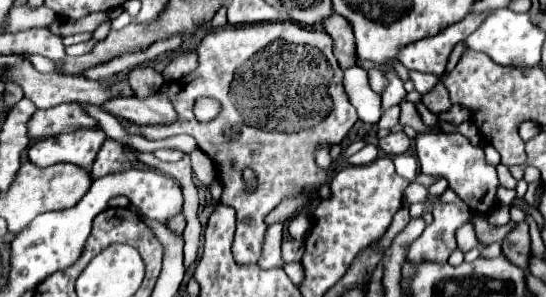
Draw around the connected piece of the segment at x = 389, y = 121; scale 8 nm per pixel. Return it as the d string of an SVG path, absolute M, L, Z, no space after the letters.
M395 105L395 107L389 107L389 111L385 111L385 115L381 117L379 127L381 127L381 129L391 129L391 127L395 127L397 123L399 123L399 107Z

